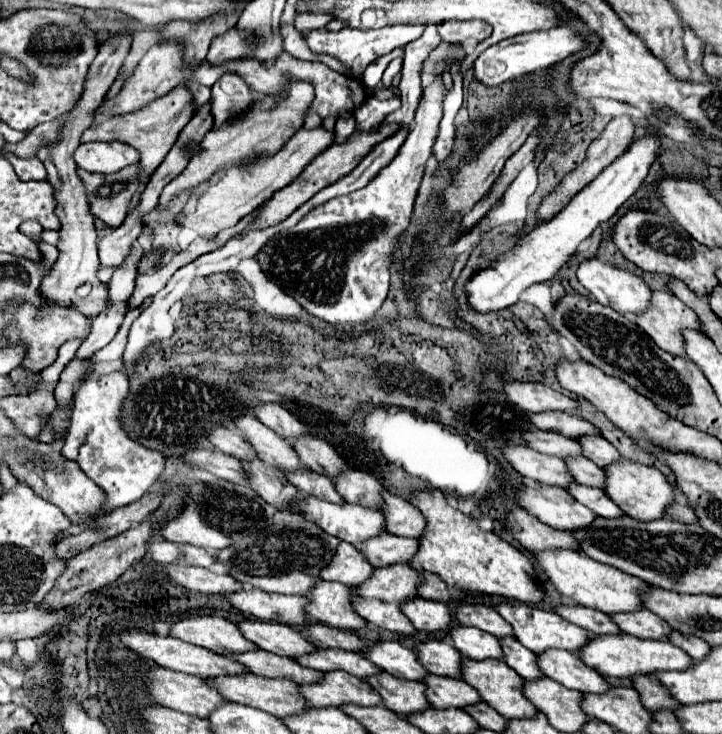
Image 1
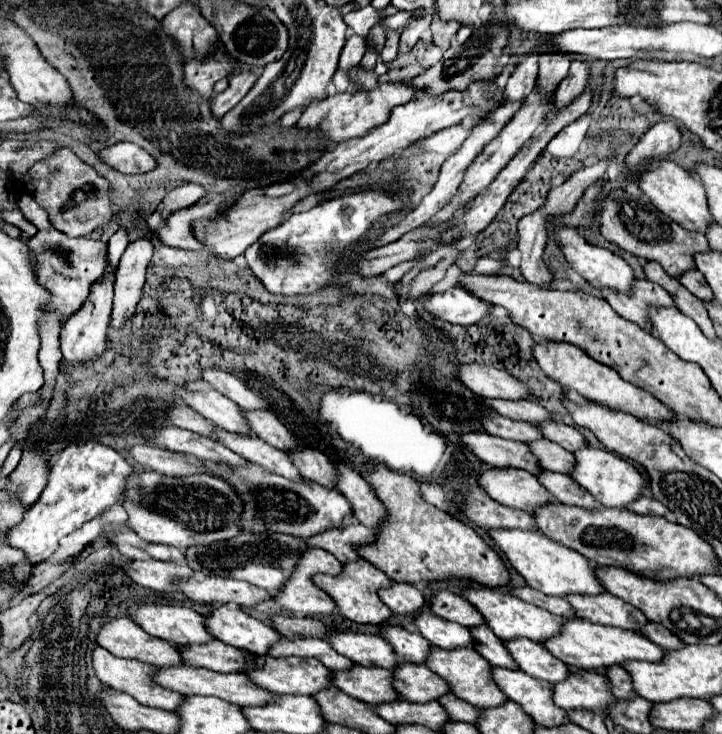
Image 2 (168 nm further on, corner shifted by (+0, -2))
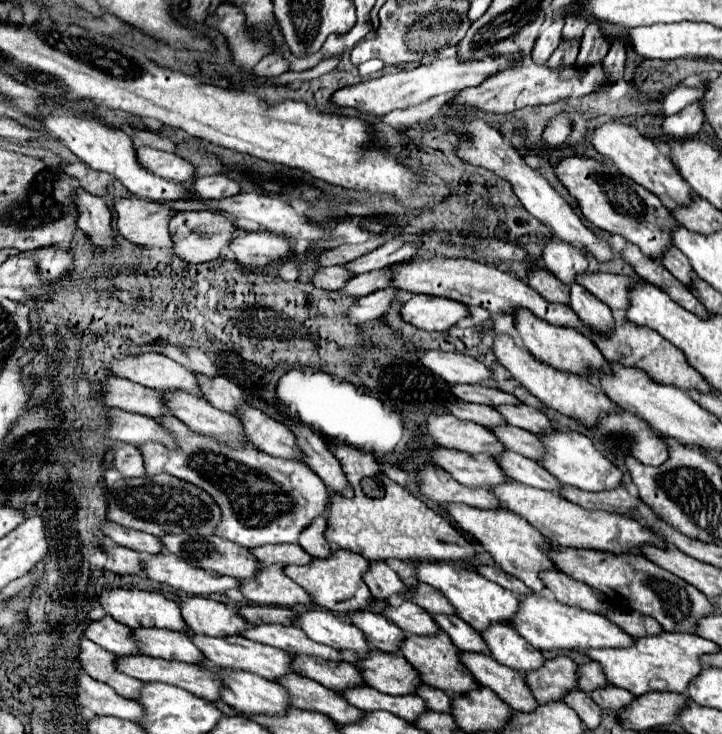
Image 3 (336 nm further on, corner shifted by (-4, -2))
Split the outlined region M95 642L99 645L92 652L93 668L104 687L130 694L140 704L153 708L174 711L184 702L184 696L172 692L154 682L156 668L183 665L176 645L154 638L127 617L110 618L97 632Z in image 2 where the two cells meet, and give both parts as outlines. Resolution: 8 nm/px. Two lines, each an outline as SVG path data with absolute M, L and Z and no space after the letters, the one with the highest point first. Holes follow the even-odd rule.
M127 617L110 618L96 636L99 647L115 657L139 660L156 668L183 665L176 645L154 638Z
M99 646L93 650L92 654L94 672L97 675L96 677L104 684L104 687L130 694L140 704L153 708L162 708L163 710L174 711L184 702L183 695L172 692L168 688L163 688L163 685L154 682L153 675L156 667L135 659L115 657L114 654Z

